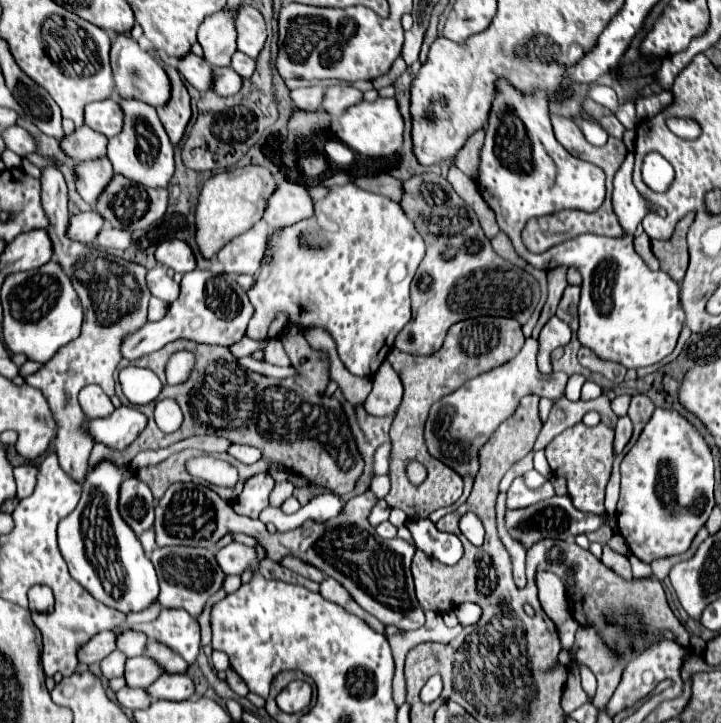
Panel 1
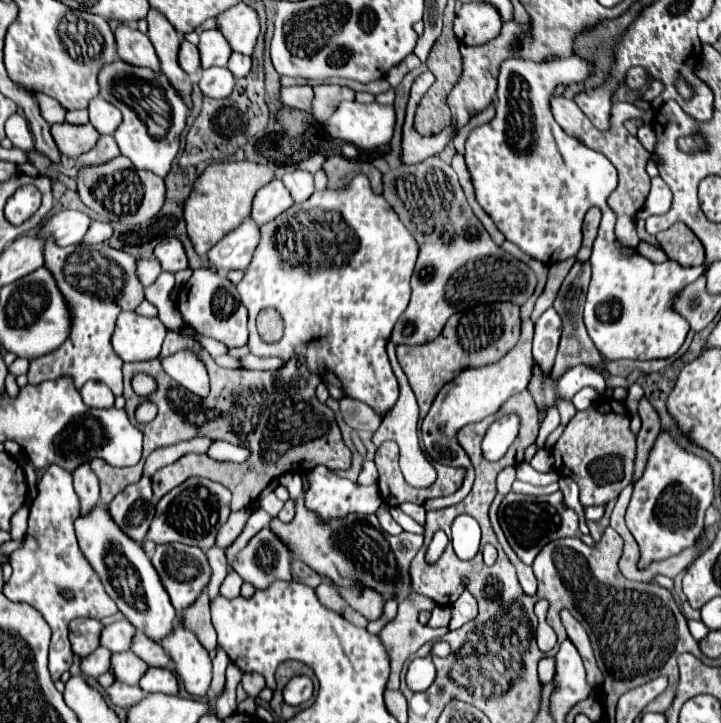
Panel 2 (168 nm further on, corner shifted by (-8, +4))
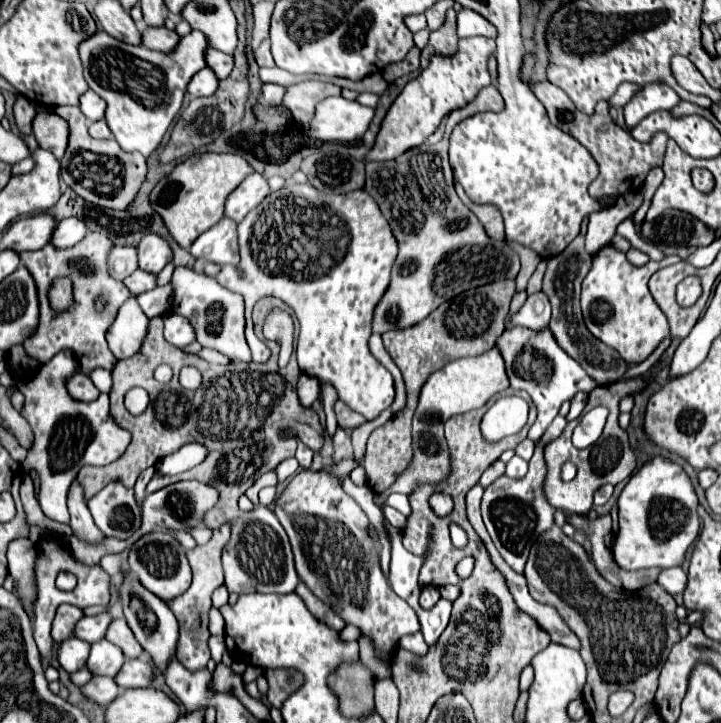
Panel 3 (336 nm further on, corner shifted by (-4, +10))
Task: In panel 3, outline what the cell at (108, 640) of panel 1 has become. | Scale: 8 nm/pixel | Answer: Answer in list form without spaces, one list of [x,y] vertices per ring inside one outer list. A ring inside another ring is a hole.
[[[61,604],[57,614],[55,614],[55,620],[53,620],[53,630],[51,630],[51,636],[55,638],[55,642],[61,642],[61,640],[67,640],[73,636],[73,628],[77,626],[77,620],[81,620],[85,614],[81,608],[77,606],[69,606],[69,604]]]

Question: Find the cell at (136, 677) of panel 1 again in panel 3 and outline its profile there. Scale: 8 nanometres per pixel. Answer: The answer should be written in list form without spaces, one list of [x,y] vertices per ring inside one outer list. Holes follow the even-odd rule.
[[[101,640],[91,646],[91,654],[87,660],[87,668],[95,676],[117,676],[121,670],[121,664],[125,664],[125,654],[115,644],[109,644],[109,640]]]

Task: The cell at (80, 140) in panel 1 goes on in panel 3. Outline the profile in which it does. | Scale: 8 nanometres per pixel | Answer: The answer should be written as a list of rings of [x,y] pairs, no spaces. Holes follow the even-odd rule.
[[[39,112],[33,120],[33,134],[41,148],[55,154],[61,160],[69,144],[69,124],[55,112]]]

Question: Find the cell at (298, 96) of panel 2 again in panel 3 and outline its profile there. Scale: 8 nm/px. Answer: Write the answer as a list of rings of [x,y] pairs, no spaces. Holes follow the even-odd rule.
[[[263,84],[263,104],[267,106],[279,106],[285,96],[285,86],[279,84]]]

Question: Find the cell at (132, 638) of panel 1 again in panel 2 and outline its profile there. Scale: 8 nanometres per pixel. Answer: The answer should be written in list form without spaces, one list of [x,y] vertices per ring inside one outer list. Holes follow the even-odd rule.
[[[125,620],[113,622],[101,630],[99,644],[111,652],[125,652],[125,650],[129,650],[133,632],[135,632],[135,628],[129,626],[129,622],[125,622]]]

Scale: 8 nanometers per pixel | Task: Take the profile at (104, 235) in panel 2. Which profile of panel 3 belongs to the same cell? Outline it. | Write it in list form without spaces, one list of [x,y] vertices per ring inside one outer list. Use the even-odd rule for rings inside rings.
[[[65,218],[57,224],[51,244],[57,248],[69,248],[87,236],[89,228],[81,218]]]

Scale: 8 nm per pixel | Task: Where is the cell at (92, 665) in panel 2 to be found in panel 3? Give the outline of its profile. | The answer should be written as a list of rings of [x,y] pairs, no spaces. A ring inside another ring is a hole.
[[[69,638],[61,642],[59,664],[71,674],[85,668],[85,660],[89,658],[89,648],[91,644],[85,644],[85,640],[77,640],[77,638]]]

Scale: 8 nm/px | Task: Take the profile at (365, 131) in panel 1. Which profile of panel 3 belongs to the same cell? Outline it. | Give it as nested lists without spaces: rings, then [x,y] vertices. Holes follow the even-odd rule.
[[[333,96],[319,102],[315,118],[303,130],[307,136],[323,142],[353,142],[367,132],[373,116],[373,108]]]

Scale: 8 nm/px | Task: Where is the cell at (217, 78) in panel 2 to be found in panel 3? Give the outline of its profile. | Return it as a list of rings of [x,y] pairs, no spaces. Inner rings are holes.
[[[205,66],[191,78],[187,90],[191,96],[211,96],[217,90],[217,84],[219,84],[219,80],[217,80],[215,72],[209,66]]]

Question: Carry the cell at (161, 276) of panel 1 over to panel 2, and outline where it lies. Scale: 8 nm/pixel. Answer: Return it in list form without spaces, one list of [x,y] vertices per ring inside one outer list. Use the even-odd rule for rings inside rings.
[[[137,258],[135,264],[137,264],[137,278],[143,286],[149,286],[161,274],[161,268],[157,266],[155,258]]]

